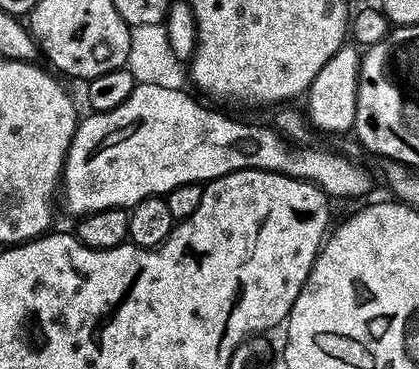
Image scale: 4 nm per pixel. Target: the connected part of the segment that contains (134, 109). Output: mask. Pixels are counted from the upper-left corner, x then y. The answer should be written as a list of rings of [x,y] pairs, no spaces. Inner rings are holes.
[[[137,85],[127,101],[117,109],[93,113],[89,115],[90,119],[80,120],[69,156],[65,158],[63,176],[63,199],[65,195],[65,207],[71,214],[84,217],[104,211],[129,211],[149,199],[168,197],[183,185],[208,185],[240,171],[266,171],[307,181],[333,201],[370,198],[368,195],[373,191],[373,175],[355,160],[345,155],[335,155],[331,151],[304,151],[304,146],[286,141],[271,127],[252,127],[249,123],[240,123],[221,111],[212,111],[196,103],[187,92],[185,89],[176,91],[161,89],[156,85]]]

